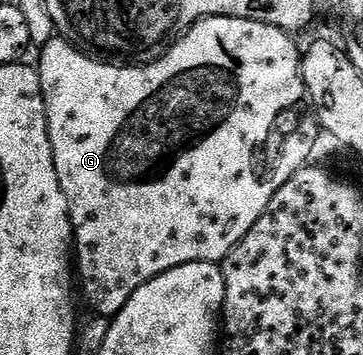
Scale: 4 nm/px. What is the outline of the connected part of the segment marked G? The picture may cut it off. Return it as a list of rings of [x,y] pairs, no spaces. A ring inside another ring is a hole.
[[[203,18],[200,22],[193,24],[193,26],[190,27],[190,29],[187,30],[186,33],[158,59],[158,61],[152,62],[148,66],[119,66],[116,64],[107,66],[107,64],[104,63],[107,61],[97,60],[95,57],[85,54],[84,51],[76,49],[75,46],[71,46],[59,36],[49,40],[49,42],[47,42],[47,44],[39,51],[40,62],[38,61],[38,73],[40,76],[40,87],[42,88],[42,96],[44,97],[44,103],[46,104],[48,135],[50,136],[50,144],[52,145],[52,151],[54,152],[54,168],[58,172],[58,180],[60,181],[59,193],[63,194],[64,199],[68,202],[68,215],[72,221],[72,232],[74,235],[74,266],[78,271],[78,286],[79,289],[80,286],[84,289],[84,298],[88,301],[89,308],[97,310],[105,320],[115,318],[116,313],[126,304],[126,300],[130,300],[130,296],[134,296],[134,292],[138,292],[138,288],[142,288],[142,284],[154,280],[162,272],[173,270],[182,264],[194,264],[195,262],[223,263],[225,256],[248,235],[250,228],[254,228],[254,224],[258,224],[260,217],[268,210],[268,205],[270,204],[274,190],[271,185],[268,187],[266,184],[268,182],[264,180],[272,180],[273,178],[276,178],[275,180],[283,180],[291,178],[295,171],[301,169],[301,167],[309,161],[308,153],[312,150],[312,137],[314,137],[315,134],[318,134],[318,123],[315,117],[310,113],[310,106],[306,101],[306,91],[304,89],[304,79],[302,77],[302,50],[299,50],[299,48],[296,47],[296,42],[292,38],[295,37],[293,37],[293,35],[287,30],[279,30],[270,24],[262,24],[261,22],[255,22],[254,20],[246,20],[245,18]],[[288,104],[290,104],[292,110],[298,112],[300,132],[296,132],[296,134],[286,142],[286,146],[282,148],[282,152],[276,154],[276,164],[270,164],[268,168],[260,168],[259,178],[253,171],[252,145],[263,139],[264,135],[268,133],[268,128],[271,126],[272,119],[275,118],[276,112],[284,109],[284,106],[288,106]]]

